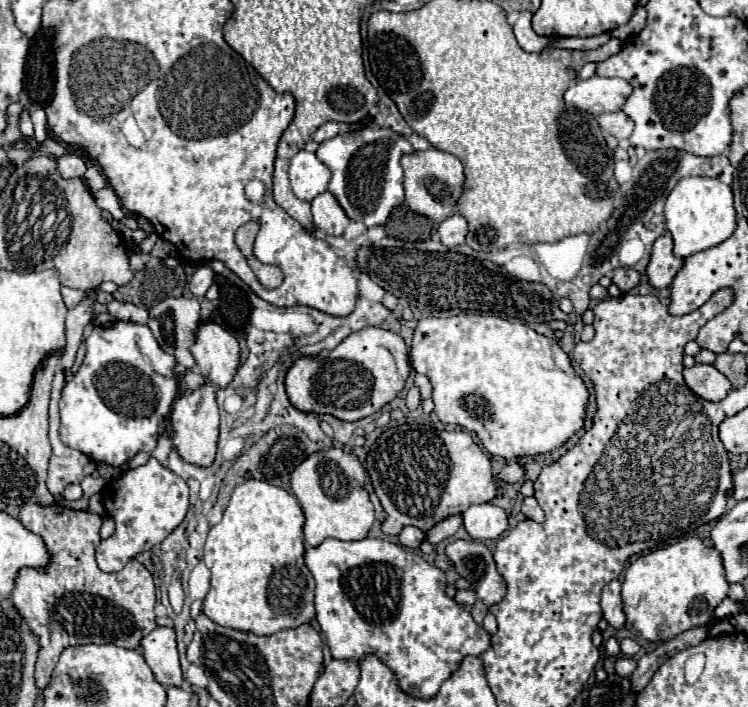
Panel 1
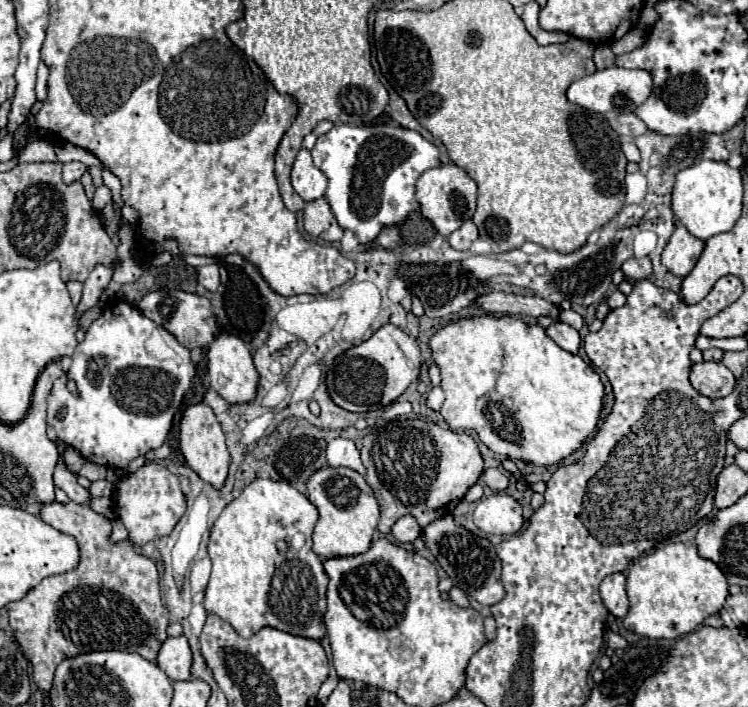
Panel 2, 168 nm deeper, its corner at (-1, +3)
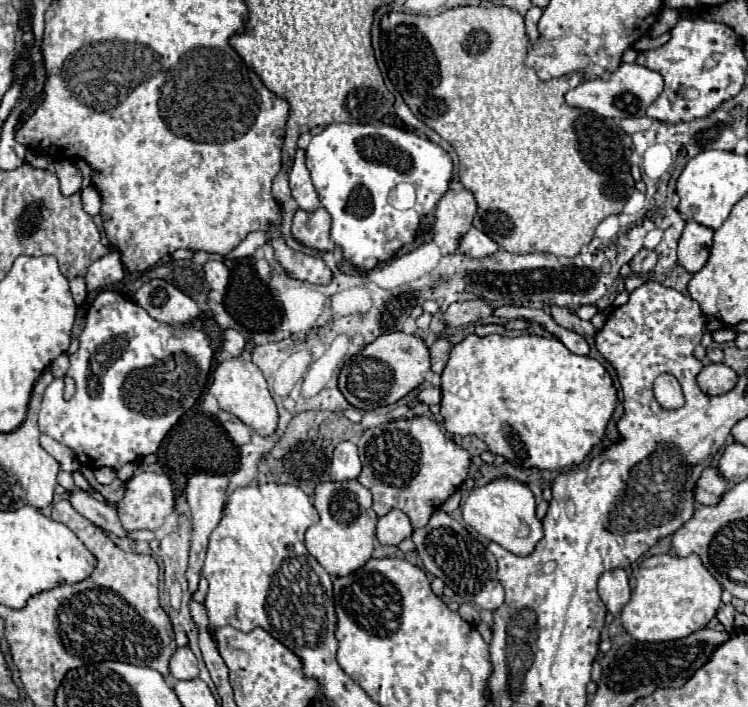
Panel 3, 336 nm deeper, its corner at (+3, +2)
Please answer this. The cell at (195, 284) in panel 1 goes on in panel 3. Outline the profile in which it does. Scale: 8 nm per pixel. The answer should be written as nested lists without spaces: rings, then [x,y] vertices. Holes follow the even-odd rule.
[[[208,261],[204,265],[204,273],[206,273],[206,281],[210,285],[210,289],[214,291],[224,291],[230,279],[230,271],[224,265],[224,261]]]

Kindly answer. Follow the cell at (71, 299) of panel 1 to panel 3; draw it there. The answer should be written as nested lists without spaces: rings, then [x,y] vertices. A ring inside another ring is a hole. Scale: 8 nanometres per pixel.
[[[74,277],[74,279],[70,281],[70,291],[72,291],[74,301],[76,301],[78,305],[82,305],[82,303],[84,303],[84,299],[86,299],[86,295],[88,295],[86,281],[84,281],[82,277]]]

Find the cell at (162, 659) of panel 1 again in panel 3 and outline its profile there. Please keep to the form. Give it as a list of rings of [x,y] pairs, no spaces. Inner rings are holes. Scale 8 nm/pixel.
[[[180,647],[172,661],[170,661],[170,673],[172,677],[179,680],[191,680],[198,677],[198,661],[194,657],[194,653],[190,651],[190,647]]]

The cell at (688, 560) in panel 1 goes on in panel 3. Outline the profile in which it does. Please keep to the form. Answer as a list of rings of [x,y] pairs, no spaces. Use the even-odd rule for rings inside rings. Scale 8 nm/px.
[[[654,555],[644,558],[630,576],[630,601],[622,607],[622,627],[630,637],[644,643],[676,641],[704,629],[720,607],[722,585],[702,565],[698,555]]]

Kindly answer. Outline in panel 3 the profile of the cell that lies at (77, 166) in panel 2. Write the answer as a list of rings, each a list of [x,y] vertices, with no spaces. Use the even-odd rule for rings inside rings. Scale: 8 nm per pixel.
[[[56,161],[54,171],[60,179],[60,193],[64,197],[70,197],[82,189],[82,173],[70,161]]]

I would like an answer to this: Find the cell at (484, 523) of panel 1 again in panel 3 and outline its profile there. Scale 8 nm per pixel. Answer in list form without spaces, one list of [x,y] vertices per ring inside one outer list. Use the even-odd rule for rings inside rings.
[[[508,475],[494,477],[490,483],[472,489],[468,499],[462,505],[462,517],[482,537],[502,545],[506,551],[520,555],[520,557],[530,555],[536,543],[544,537],[542,523],[536,517],[534,493],[522,481],[508,477]]]

